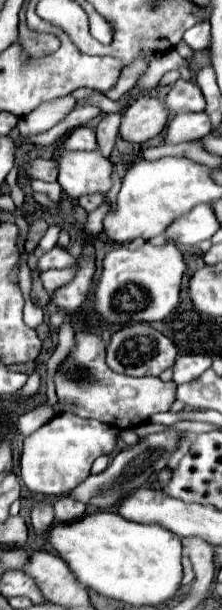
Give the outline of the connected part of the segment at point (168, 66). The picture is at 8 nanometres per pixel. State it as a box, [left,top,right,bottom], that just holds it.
[136,49,190,89]

